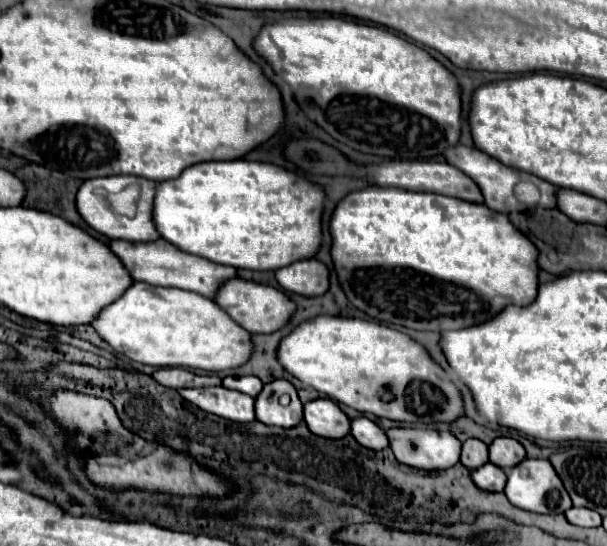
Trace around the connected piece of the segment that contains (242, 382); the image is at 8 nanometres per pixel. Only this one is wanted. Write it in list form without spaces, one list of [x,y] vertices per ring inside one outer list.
[[[224,377],[222,379],[222,385],[226,389],[234,389],[234,391],[240,391],[240,393],[246,393],[250,397],[256,397],[262,389],[262,381],[258,377]]]

